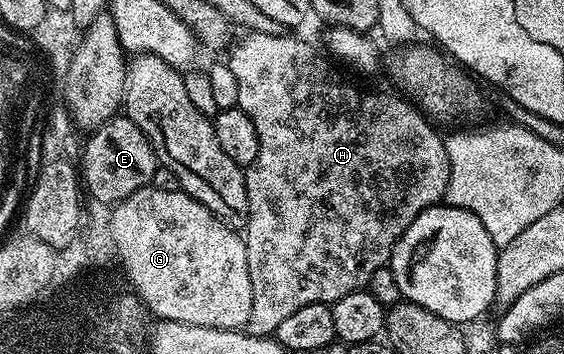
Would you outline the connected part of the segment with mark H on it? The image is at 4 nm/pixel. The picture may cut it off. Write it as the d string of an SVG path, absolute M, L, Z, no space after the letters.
M254 31L243 36L245 39L233 46L226 56L230 73L238 77L238 101L240 107L254 121L254 129L258 133L258 157L248 168L246 181L246 197L248 198L248 217L242 238L246 245L246 261L250 269L250 289L254 289L254 305L250 305L250 317L246 328L250 335L275 336L278 325L282 325L285 317L290 317L302 305L315 303L336 303L346 293L367 288L370 277L374 277L377 269L389 266L392 250L402 237L402 233L426 208L439 204L444 197L444 190L450 181L450 161L444 144L445 136L435 131L433 124L423 111L417 109L407 98L399 94L379 95L376 91L359 91L351 87L310 44L299 39L296 33L271 35Z

